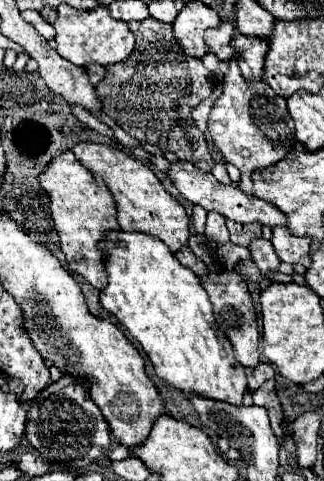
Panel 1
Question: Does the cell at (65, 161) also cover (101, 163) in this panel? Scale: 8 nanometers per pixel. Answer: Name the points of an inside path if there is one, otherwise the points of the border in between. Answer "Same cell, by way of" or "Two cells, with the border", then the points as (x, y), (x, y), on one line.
Two cells, with the border (71, 150), (76, 155), (76, 158), (92, 174), (99, 176), (106, 183), (115, 202), (117, 221), (121, 229)

